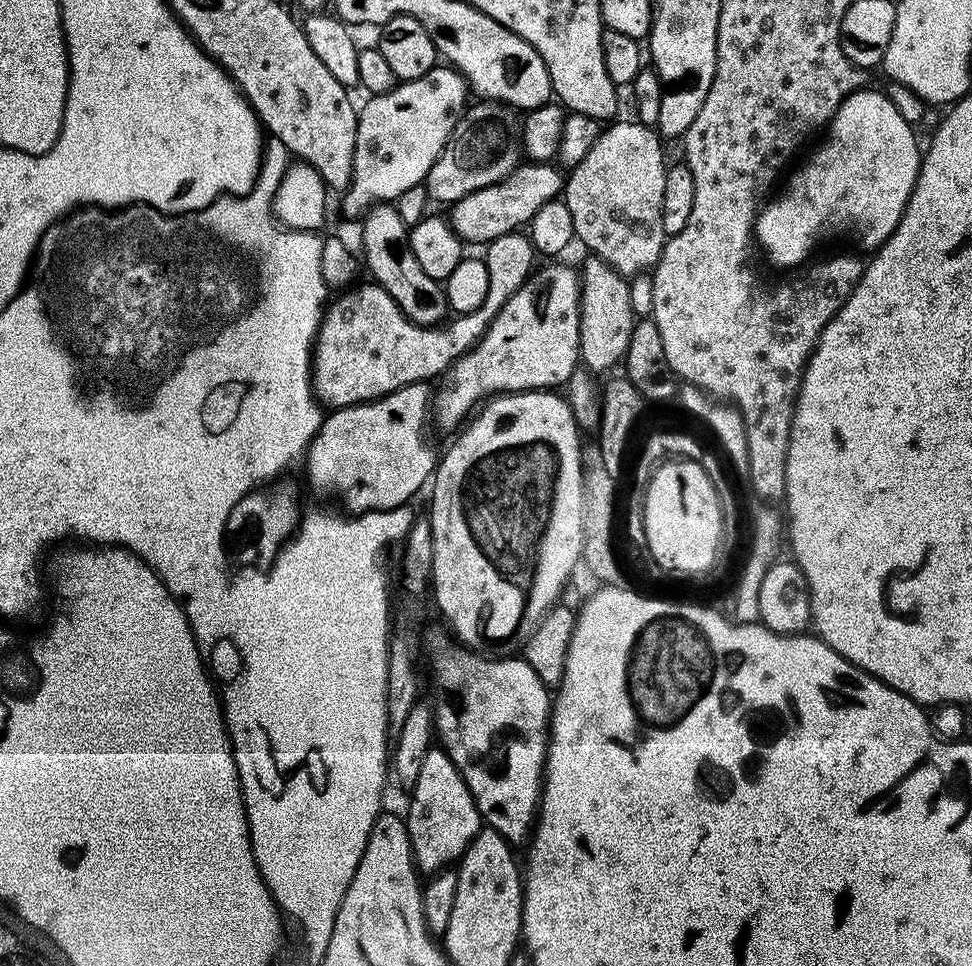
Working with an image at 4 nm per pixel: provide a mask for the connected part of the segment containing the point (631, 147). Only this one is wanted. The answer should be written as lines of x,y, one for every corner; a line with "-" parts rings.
643,122
616,123
609,123
601,131
590,154
586,154
586,158
567,173
562,201
573,218
575,239
581,240
591,255
605,260
621,276
631,278
647,273
660,261
666,239
662,226
662,194
666,191
668,168
664,164
661,137
649,125

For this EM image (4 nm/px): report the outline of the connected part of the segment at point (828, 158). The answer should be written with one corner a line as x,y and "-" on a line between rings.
871,86
859,88
844,100
828,123
824,141
816,153
793,174
776,201
765,203
756,217
755,239
768,251
768,256
784,268
800,264
812,252
820,236
836,236
839,232
852,231
864,240
872,250
882,247
900,225
902,214
908,205
910,194
920,173
922,144
916,141
913,125
898,114
898,106
883,91
875,92

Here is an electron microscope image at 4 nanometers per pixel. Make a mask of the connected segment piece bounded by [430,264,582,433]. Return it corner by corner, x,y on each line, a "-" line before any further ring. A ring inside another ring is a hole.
552,264
545,272
538,272
509,298
502,310
498,310
490,326
484,331
484,337
466,355
459,356
444,371
443,376
439,377
440,389
437,387
432,397
430,416
442,431
455,433
477,411
481,402
497,394
552,390
557,386
564,386
581,363
581,273
577,269
575,272
568,264

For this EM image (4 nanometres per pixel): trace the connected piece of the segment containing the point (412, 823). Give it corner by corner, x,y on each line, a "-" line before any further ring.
433,746
422,762
418,782
410,790
412,801
408,804
406,823
410,834
410,846
421,873
435,874
455,865
463,856
470,842
482,827
480,811
454,762
444,749

